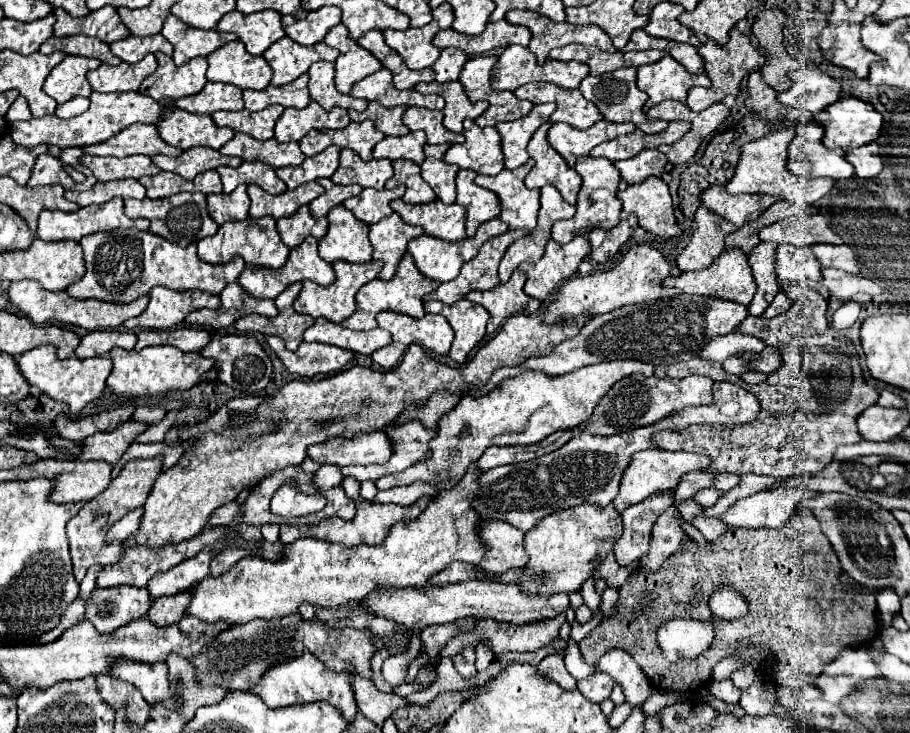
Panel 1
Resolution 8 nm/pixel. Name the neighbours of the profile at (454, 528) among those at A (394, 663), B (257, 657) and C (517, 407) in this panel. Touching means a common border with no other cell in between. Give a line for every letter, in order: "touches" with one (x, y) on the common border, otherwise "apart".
A: touches (394, 588)
B: touches (265, 619)
C: touches (459, 481)

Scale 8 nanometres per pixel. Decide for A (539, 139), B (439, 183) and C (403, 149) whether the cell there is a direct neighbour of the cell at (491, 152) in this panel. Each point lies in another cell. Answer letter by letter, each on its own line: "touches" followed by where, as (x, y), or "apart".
A: apart
B: touches (446, 161)
C: apart

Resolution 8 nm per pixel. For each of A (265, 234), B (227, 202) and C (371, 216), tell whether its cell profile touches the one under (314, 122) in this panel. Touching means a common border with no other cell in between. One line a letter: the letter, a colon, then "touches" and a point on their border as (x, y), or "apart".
A: apart
B: apart
C: apart

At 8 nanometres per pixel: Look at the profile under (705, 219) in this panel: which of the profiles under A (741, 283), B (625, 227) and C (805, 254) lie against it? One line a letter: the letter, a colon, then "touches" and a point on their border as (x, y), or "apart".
A: touches (704, 267)
B: apart
C: apart

